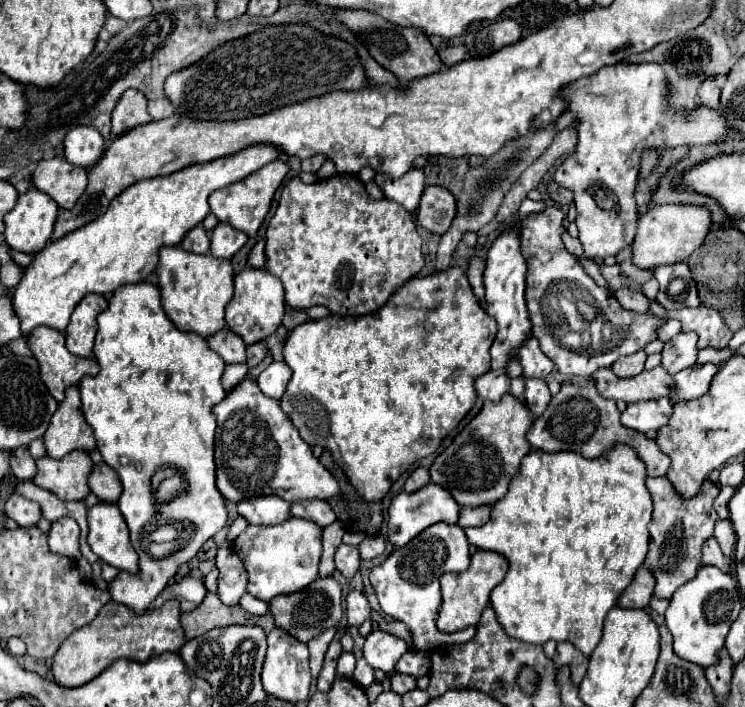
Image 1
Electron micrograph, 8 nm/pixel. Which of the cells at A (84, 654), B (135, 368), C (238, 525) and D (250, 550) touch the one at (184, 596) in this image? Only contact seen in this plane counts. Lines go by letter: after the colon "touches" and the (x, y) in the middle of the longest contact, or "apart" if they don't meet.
A: touches (168, 600)
B: touches (156, 596)
C: apart
D: apart

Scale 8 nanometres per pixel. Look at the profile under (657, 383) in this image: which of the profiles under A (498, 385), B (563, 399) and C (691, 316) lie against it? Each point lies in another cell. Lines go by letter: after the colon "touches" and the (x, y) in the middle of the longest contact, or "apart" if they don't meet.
A: apart
B: touches (599, 391)
C: apart

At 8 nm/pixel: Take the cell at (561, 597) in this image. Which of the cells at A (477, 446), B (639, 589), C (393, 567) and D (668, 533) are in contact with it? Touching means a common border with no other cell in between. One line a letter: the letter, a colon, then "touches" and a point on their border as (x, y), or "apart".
A: touches (512, 478)
B: touches (628, 586)
C: touches (466, 536)
D: touches (650, 518)

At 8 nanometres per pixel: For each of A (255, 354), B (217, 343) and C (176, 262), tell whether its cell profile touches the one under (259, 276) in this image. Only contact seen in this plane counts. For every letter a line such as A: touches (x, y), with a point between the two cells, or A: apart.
A: touches (254, 342)
B: touches (236, 335)
C: touches (230, 300)

